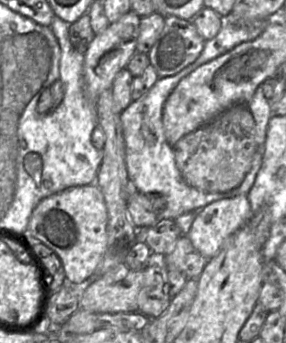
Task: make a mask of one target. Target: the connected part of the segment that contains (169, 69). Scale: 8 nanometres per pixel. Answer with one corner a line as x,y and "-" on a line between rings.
167,16
164,20
163,30
148,52
150,65
155,68
159,78
175,75
199,57
205,41
191,20
184,20
177,16

